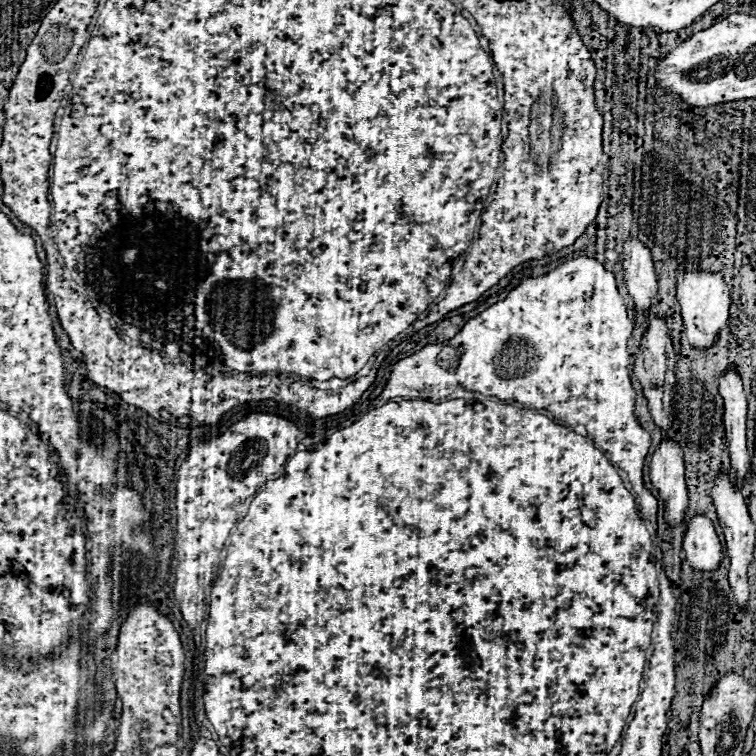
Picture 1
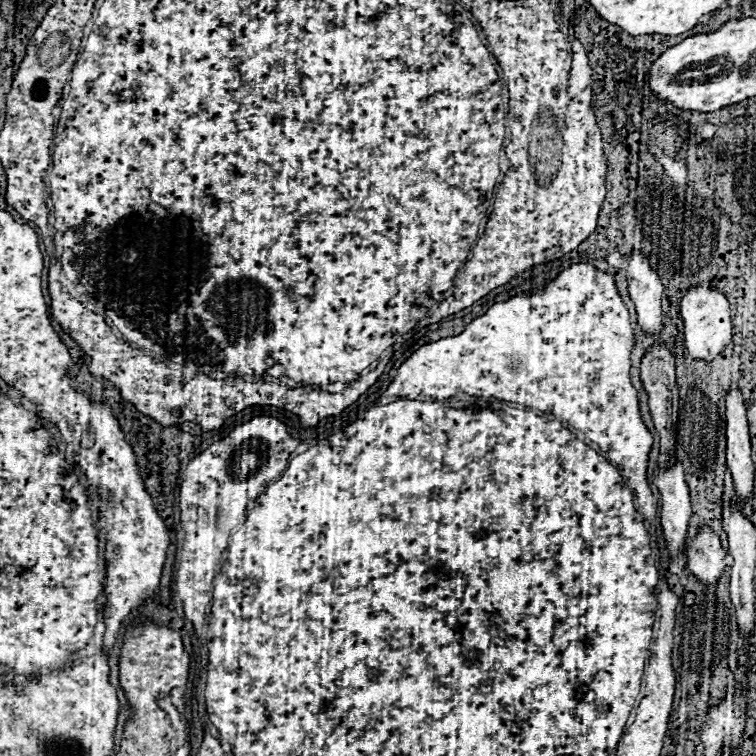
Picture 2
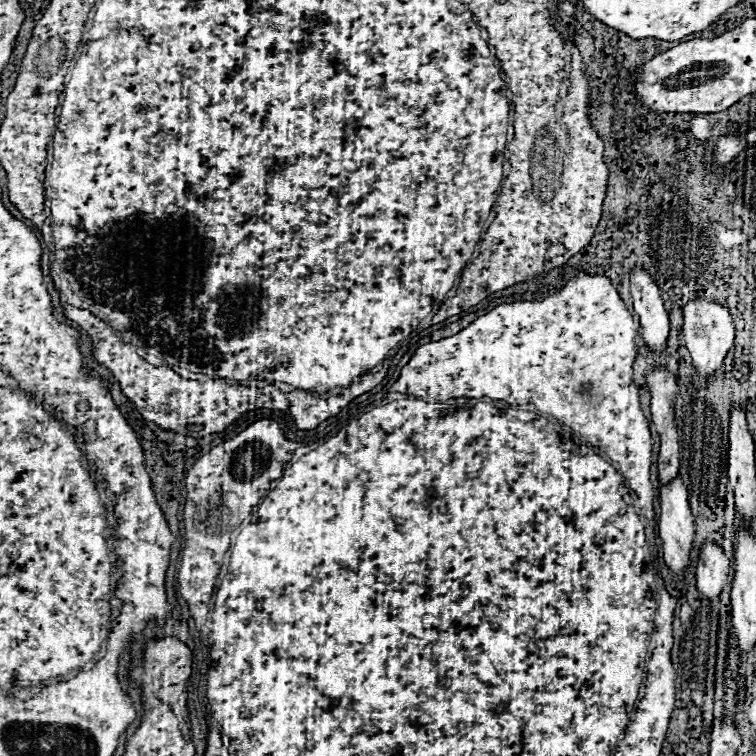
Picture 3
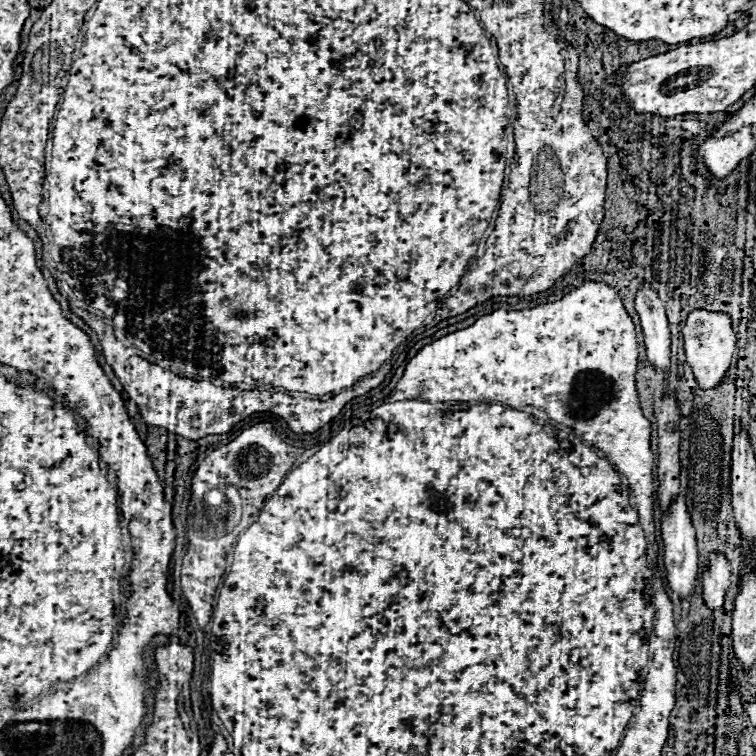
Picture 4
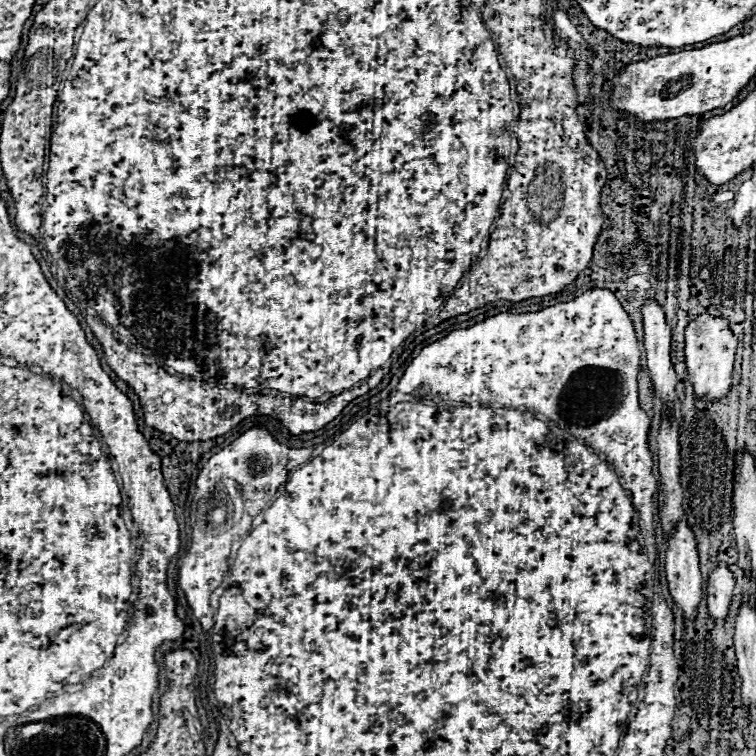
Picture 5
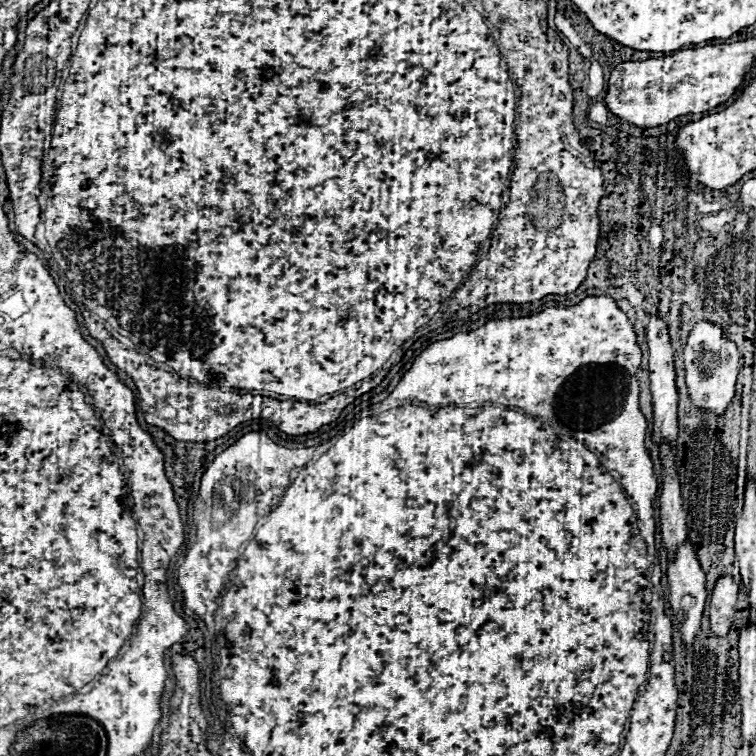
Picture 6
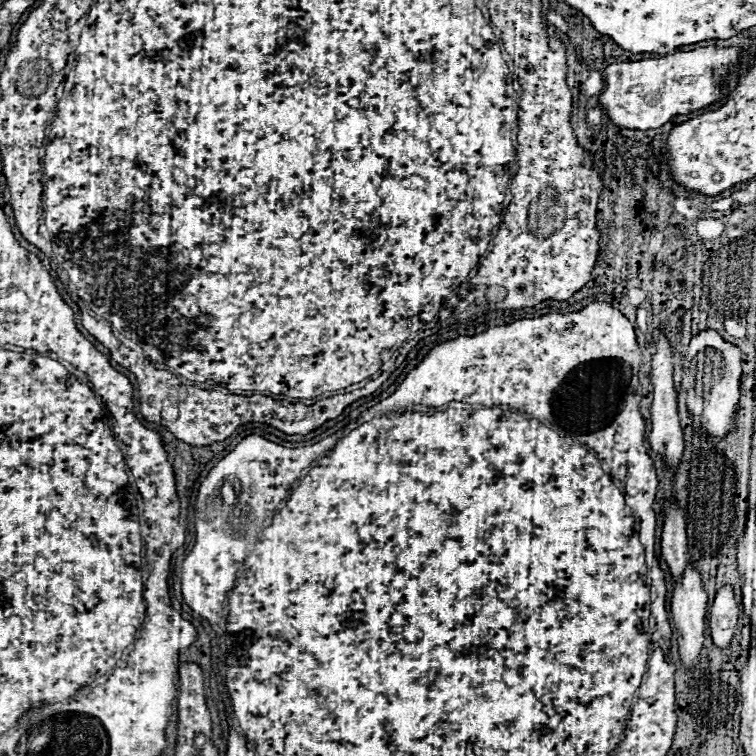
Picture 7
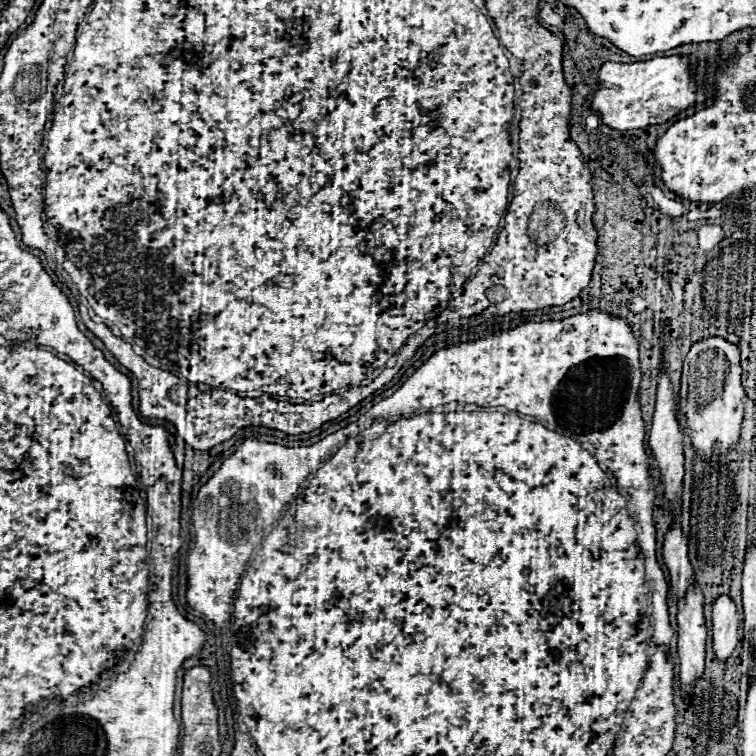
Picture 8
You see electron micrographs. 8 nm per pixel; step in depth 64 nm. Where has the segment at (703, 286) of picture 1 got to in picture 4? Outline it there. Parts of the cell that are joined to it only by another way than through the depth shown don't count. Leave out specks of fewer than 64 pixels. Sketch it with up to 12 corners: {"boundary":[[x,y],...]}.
{"boundary":[[690,312],[682,328],[698,388],[720,386],[736,350],[728,314]]}

